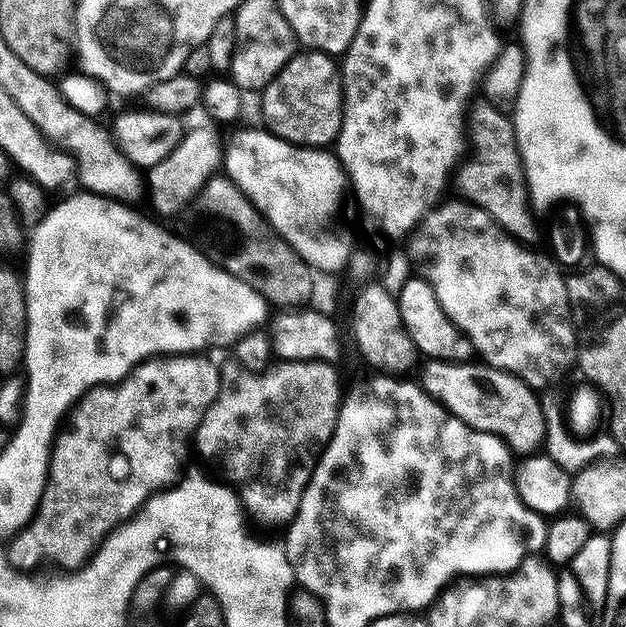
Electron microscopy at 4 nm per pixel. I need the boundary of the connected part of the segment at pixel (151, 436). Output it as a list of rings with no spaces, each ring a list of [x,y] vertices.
[[[165,354],[137,364],[119,384],[101,384],[84,393],[55,437],[40,505],[29,524],[7,545],[8,560],[19,568],[32,568],[43,556],[68,564],[64,566],[83,565],[103,544],[108,533],[134,516],[149,496],[181,479],[180,467],[188,452],[190,456],[190,441],[219,389],[220,368],[212,365],[204,354]]]

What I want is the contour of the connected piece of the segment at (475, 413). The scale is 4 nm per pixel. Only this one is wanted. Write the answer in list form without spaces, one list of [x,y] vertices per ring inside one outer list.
[[[428,360],[425,365],[424,391],[474,430],[494,434],[516,454],[535,453],[545,443],[545,405],[517,376],[483,362]]]

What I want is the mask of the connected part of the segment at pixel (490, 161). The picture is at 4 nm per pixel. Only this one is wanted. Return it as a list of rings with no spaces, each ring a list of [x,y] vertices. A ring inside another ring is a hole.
[[[477,99],[466,112],[466,140],[470,145],[468,161],[466,156],[454,172],[454,188],[456,184],[457,190],[461,192],[457,193],[467,203],[476,204],[486,210],[486,214],[493,216],[515,240],[529,246],[535,245],[536,220],[532,217],[534,209],[528,198],[524,163],[518,150],[516,128],[511,119],[490,106],[488,100]]]

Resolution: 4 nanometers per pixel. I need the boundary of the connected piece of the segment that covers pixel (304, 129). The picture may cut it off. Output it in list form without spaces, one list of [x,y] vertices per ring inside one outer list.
[[[300,50],[278,70],[259,97],[267,131],[291,144],[305,148],[324,148],[340,134],[344,117],[342,68],[326,52]]]

